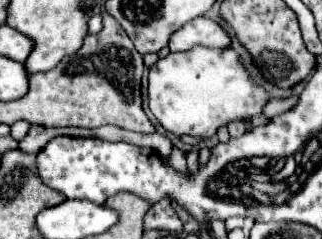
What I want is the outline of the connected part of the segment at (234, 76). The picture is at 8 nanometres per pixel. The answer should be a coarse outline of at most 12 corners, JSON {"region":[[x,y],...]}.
{"region":[[193,47],[149,69],[165,131],[209,139],[271,95],[231,49]]}

